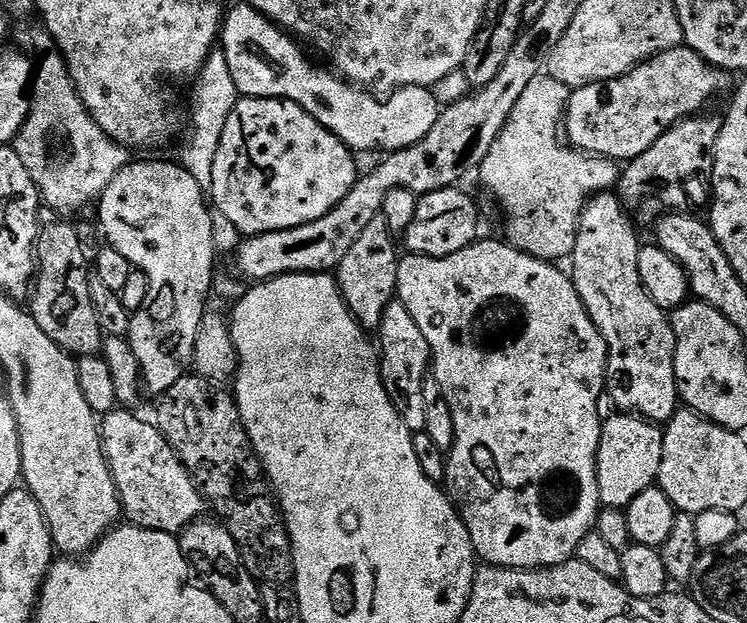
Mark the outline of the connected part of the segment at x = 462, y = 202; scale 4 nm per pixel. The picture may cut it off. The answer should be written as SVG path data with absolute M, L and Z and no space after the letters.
M463 187L443 188L420 197L418 210L414 214L414 222L402 234L411 255L430 258L446 258L464 250L479 237L480 212L476 204L463 192Z

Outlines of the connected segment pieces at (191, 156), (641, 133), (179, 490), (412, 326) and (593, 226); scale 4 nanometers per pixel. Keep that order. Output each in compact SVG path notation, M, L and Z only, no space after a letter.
M214 50L208 55L208 61L200 69L192 88L192 133L184 144L178 157L179 163L194 176L205 190L212 187L214 174L214 154L218 154L218 142L222 142L222 130L226 130L226 118L234 110L238 93L230 66L226 62L223 50Z
M687 46L667 48L664 52L653 56L651 60L641 62L622 78L575 89L568 97L568 109L564 112L562 132L567 143L581 154L627 162L646 154L646 150L650 150L650 146L654 146L654 142L658 142L658 138L662 138L662 134L666 134L666 130L674 127L679 120L701 115L707 109L704 107L715 96L729 91L728 80L730 80L729 73L706 62Z
M113 410L99 421L100 441L120 496L123 519L133 528L179 534L205 515L204 495L155 423L147 424L136 414Z
M399 302L386 306L380 319L378 329L378 355L380 357L380 377L386 386L386 394L390 394L390 402L394 402L394 410L402 414L402 422L412 433L424 431L426 426L426 398L424 397L424 377L429 375L432 351L426 342L426 334L418 330L418 322L414 322L410 310Z
M615 191L600 192L589 200L580 216L578 238L570 257L570 275L572 284L578 290L578 298L582 298L594 326L600 331L608 347L607 399L609 396L619 411L643 416L653 422L667 422L672 419L681 403L674 374L676 335L669 313L660 308L658 302L650 298L646 286L642 286L642 274L638 274L638 254L642 240L636 237L636 228L627 215L629 213Z

